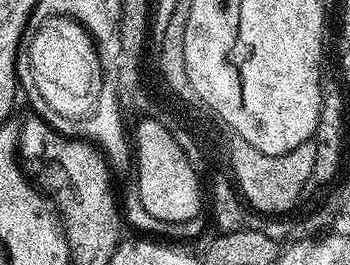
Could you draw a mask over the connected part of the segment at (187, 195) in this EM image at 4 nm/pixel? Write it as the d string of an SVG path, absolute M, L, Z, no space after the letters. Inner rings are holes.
M144 122L141 126L137 126L133 129L133 176L134 179L139 179L137 181L137 187L139 190L139 196L141 200L141 206L145 208L145 210L153 216L153 218L161 219L162 217L167 217L168 220L177 220L178 222L185 222L186 219L191 219L194 216L200 215L201 207L203 204L203 194L205 198L205 192L202 187L198 187L195 184L195 179L193 175L191 175L191 169L187 167L186 160L183 160L184 155L182 154L182 148L177 142L174 141L174 134L170 131L169 128L166 128L162 125L161 122Z

